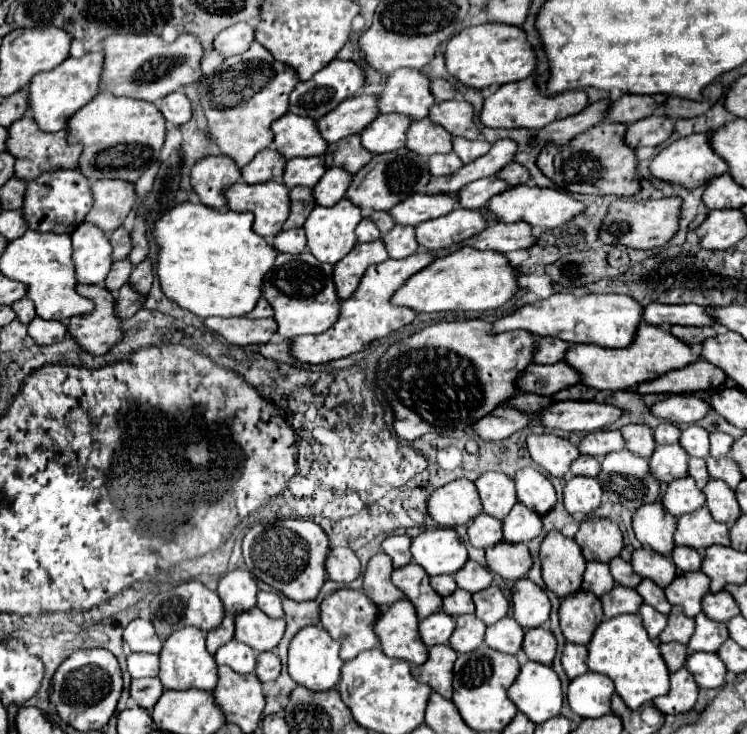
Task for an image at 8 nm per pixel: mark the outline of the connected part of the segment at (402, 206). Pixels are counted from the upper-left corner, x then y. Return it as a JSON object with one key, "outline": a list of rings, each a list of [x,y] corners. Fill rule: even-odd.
{"outline":[[[414,193],[406,201],[394,205],[394,209],[390,209],[390,215],[392,215],[394,223],[414,227],[414,225],[418,225],[422,221],[446,215],[456,207],[458,207],[458,203],[456,203],[454,195]]]}

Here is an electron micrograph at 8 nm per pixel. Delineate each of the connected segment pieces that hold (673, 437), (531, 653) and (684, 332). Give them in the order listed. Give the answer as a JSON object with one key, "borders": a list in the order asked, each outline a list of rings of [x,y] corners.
{"borders":[[[[660,423],[654,429],[654,439],[656,443],[678,443],[680,429],[674,423]]],[[[544,627],[528,629],[524,635],[522,649],[530,661],[552,665],[552,661],[556,657],[556,637],[552,635],[552,631],[548,631]]],[[[674,325],[670,327],[670,333],[674,337],[678,337],[680,341],[694,345],[694,343],[702,343],[706,337],[714,337],[716,329],[714,327],[682,327],[682,325]]]]}

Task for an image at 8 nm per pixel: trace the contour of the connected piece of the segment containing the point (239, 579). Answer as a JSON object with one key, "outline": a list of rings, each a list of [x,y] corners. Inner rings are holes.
{"outline":[[[232,571],[220,579],[218,595],[224,603],[224,609],[232,615],[244,613],[256,605],[256,581],[248,571]]]}

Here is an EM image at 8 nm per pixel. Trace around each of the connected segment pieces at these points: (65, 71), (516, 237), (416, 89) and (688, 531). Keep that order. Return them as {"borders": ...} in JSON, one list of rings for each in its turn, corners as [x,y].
{"borders":[[[[86,53],[82,59],[64,59],[56,69],[44,71],[36,75],[30,85],[30,109],[32,117],[40,131],[56,133],[66,127],[66,119],[74,115],[82,105],[86,105],[94,95],[100,93],[98,89],[98,75],[102,73],[102,53]]],[[[494,223],[488,225],[484,231],[480,231],[474,237],[468,237],[464,241],[460,241],[458,245],[450,247],[450,249],[430,249],[428,253],[434,255],[436,259],[446,257],[462,247],[474,247],[480,251],[498,251],[498,253],[508,253],[514,249],[528,249],[530,245],[534,245],[534,231],[530,229],[530,225],[526,223],[514,223],[514,225],[506,225],[506,223]]],[[[398,69],[386,77],[384,89],[378,93],[380,113],[400,113],[412,121],[426,117],[434,97],[430,97],[430,81],[424,73]]],[[[702,507],[678,519],[678,529],[674,539],[676,539],[676,545],[686,545],[702,551],[702,549],[708,549],[710,545],[730,545],[728,531],[730,529],[726,523],[714,521],[708,507]]]]}

